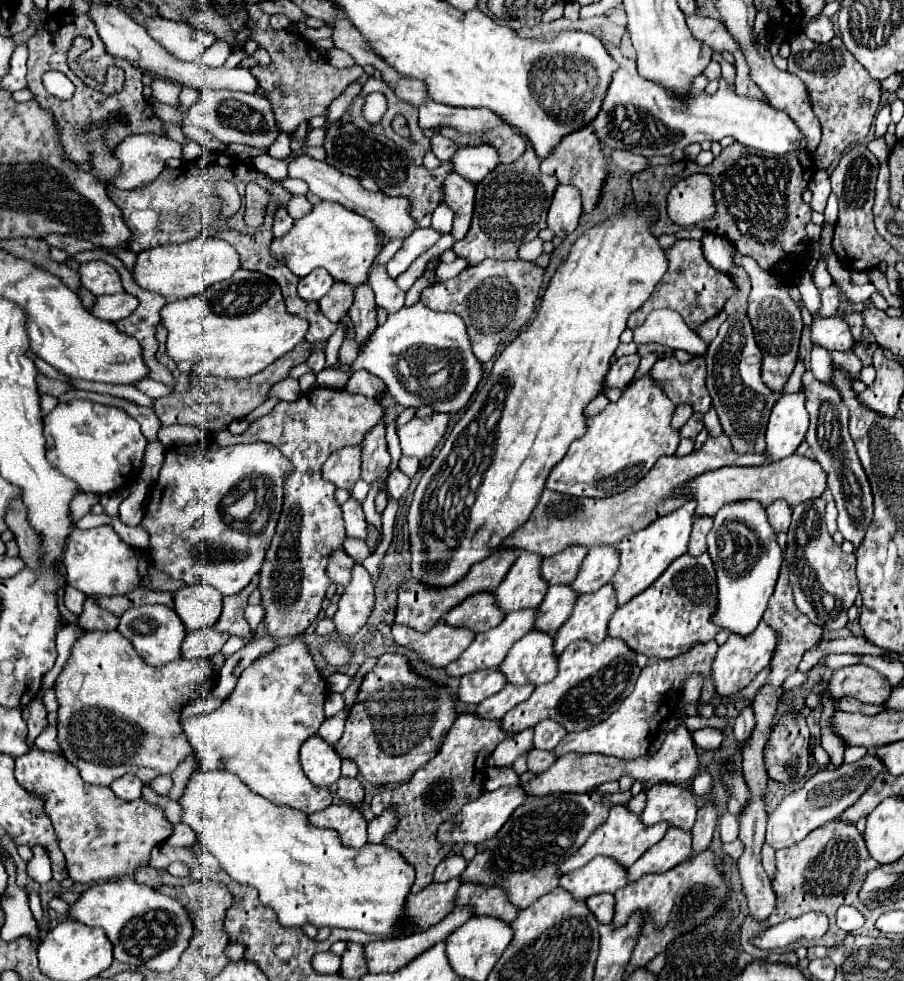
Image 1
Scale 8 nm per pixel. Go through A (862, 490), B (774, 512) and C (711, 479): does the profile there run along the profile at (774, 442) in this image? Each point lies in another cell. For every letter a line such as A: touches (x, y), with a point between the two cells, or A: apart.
A: touches (807, 413)
B: apart
C: touches (783, 458)

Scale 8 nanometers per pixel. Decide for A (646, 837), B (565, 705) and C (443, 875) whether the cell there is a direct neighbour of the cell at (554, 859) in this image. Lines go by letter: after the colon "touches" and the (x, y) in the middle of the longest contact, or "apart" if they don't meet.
A: touches (584, 841)
B: apart
C: touches (464, 870)

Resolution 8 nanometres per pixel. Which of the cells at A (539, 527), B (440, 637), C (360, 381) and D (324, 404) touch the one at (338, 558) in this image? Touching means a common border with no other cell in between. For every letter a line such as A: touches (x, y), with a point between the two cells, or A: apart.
A: apart
B: apart
C: apart
D: touches (327, 562)

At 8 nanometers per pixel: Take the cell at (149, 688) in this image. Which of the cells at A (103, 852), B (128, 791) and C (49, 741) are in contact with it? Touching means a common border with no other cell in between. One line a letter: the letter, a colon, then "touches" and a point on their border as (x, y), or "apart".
A: touches (80, 773)
B: touches (128, 773)
C: touches (57, 740)

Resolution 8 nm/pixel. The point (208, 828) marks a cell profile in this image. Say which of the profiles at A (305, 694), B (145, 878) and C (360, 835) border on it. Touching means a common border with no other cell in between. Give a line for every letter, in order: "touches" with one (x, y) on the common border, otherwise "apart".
A: touches (256, 793)
B: apart
C: touches (337, 834)

